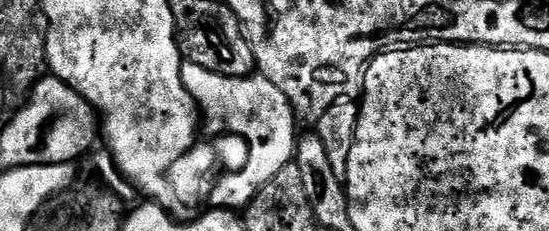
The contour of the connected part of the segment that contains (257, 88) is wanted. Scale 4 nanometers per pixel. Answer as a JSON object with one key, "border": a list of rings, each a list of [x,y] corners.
{"border":[[[188,61],[182,63],[182,79],[184,80],[184,88],[188,88],[191,97],[194,98],[194,104],[199,111],[210,122],[219,122],[223,126],[223,131],[238,135],[250,143],[250,155],[248,160],[242,167],[235,169],[234,174],[226,183],[218,182],[214,186],[215,203],[230,204],[230,201],[249,203],[250,199],[256,196],[256,192],[260,192],[260,188],[264,184],[268,184],[268,180],[272,180],[272,176],[276,176],[276,172],[280,172],[280,168],[291,165],[296,158],[296,133],[294,134],[294,121],[296,115],[294,107],[290,105],[288,99],[284,96],[284,92],[280,92],[280,88],[276,88],[276,84],[272,84],[268,79],[261,76],[251,76],[248,78],[233,78],[232,76],[224,76],[212,72],[208,68],[200,68],[200,64],[192,64]]]}

